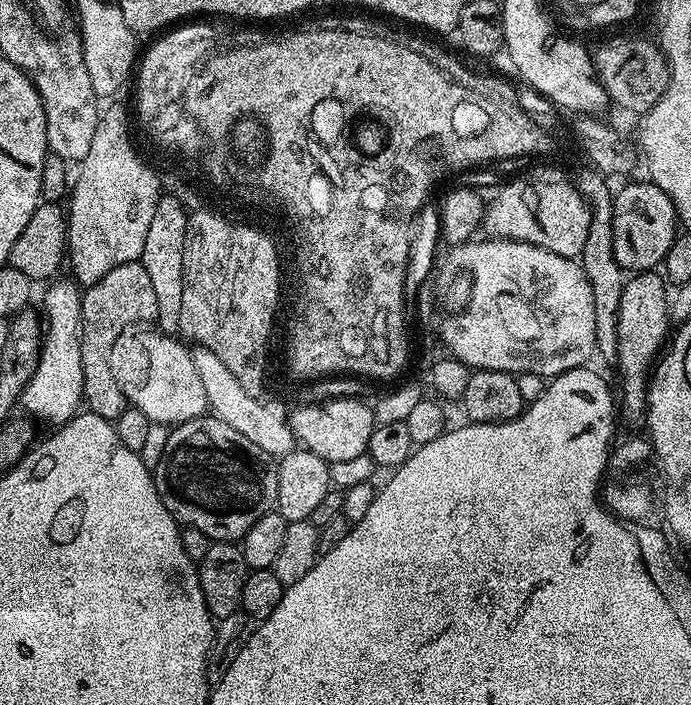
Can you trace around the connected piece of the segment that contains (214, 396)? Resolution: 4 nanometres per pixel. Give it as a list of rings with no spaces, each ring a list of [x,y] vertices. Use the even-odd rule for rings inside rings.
[[[193,347],[191,354],[194,366],[198,370],[198,378],[202,378],[202,387],[206,389],[211,415],[226,422],[226,426],[238,430],[238,434],[246,434],[246,438],[250,438],[254,446],[266,450],[266,454],[273,458],[285,456],[287,452],[297,447],[296,435],[292,433],[292,428],[282,412],[280,416],[278,405],[262,402],[256,398],[250,400],[250,396],[242,391],[242,382],[238,382],[238,378],[234,378],[234,374],[226,370],[226,362],[222,362],[222,358],[218,358],[218,354],[214,354],[209,348]]]

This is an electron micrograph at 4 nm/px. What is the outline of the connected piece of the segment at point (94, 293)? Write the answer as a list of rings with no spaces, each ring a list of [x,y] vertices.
[[[140,260],[114,266],[110,274],[83,289],[80,298],[80,345],[84,379],[83,403],[87,411],[113,422],[124,413],[124,395],[122,390],[118,390],[118,382],[114,382],[114,374],[110,374],[110,350],[119,336],[139,325],[136,324],[139,320],[152,322],[157,319],[158,314],[158,299],[154,294],[153,283]]]

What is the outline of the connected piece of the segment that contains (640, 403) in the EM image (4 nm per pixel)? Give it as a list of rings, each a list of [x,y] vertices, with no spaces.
[[[656,270],[629,275],[624,281],[621,302],[618,303],[618,344],[614,363],[616,368],[620,367],[620,388],[624,391],[624,412],[628,416],[645,415],[650,373],[669,339],[668,324],[670,325],[670,292],[665,277]]]

